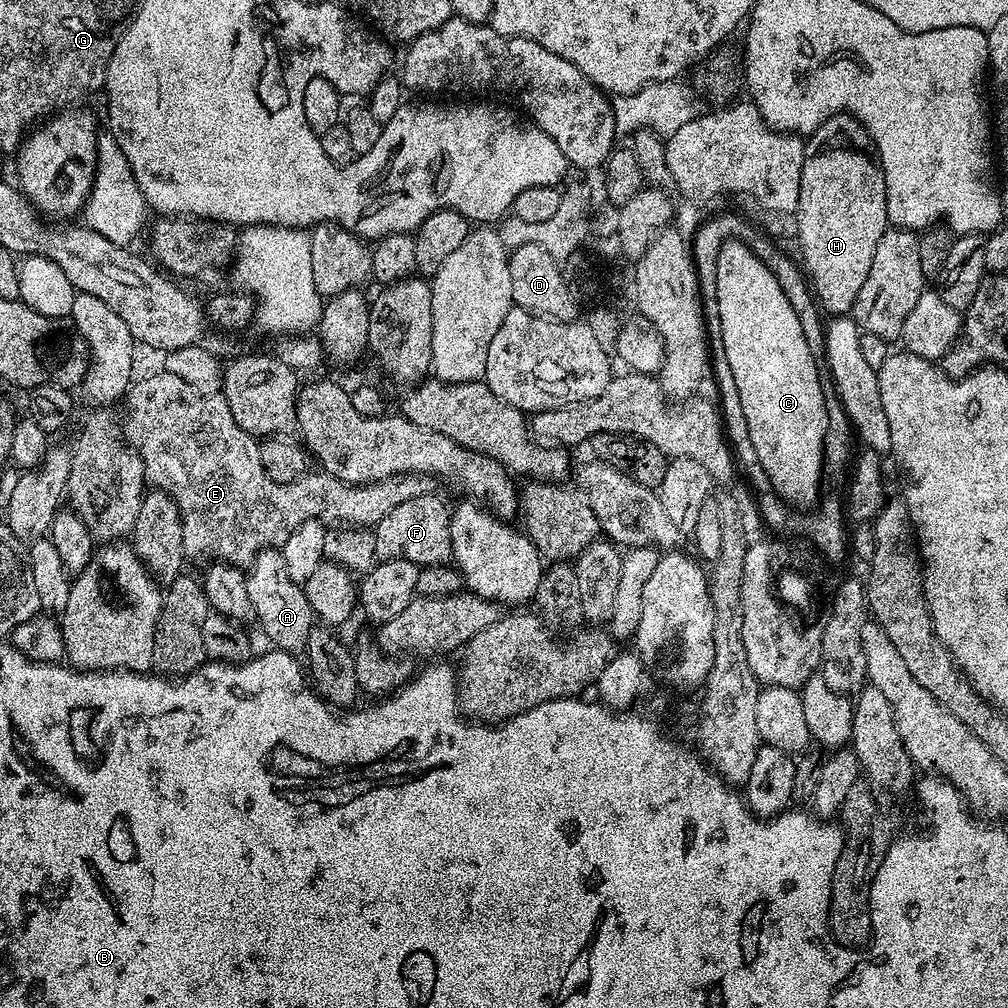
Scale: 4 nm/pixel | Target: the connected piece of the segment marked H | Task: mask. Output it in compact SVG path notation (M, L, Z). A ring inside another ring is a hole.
M847 114L826 118L826 122L822 122L822 126L818 126L818 130L807 137L804 145L800 197L794 213L796 232L800 235L799 259L819 307L825 313L832 312L828 314L851 313L858 298L858 290L862 290L862 282L866 282L870 274L870 262L874 262L878 238L882 238L882 234L890 227L884 172L880 168L879 159L870 151L872 147L872 137L868 131Z

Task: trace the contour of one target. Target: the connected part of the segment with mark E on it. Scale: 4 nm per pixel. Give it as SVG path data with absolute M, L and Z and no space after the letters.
M163 370L139 380L140 377L126 393L128 409L124 416L122 412L124 439L140 455L145 481L153 489L172 497L178 506L185 557L248 566L265 548L284 545L291 532L307 520L349 520L352 526L374 526L386 518L390 510L402 506L402 502L422 495L422 478L416 472L391 476L373 484L348 484L344 488L296 488L292 484L276 484L262 466L257 437L234 422L234 414L230 414L230 406L220 392L202 394L194 390L190 382L182 382L182 378Z

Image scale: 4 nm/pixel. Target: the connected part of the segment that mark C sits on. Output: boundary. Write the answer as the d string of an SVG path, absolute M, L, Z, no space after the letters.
M735 238L725 240L718 250L716 270L722 346L726 350L726 362L730 362L730 374L734 374L734 386L738 386L742 414L746 414L746 425L755 453L772 484L772 492L789 505L797 504L797 509L811 509L822 496L828 411L822 398L822 382L818 382L816 359L814 354L810 354L806 334L802 334L802 322L798 322L798 314L794 314L790 298L782 294L782 286L778 286L776 275L756 257L749 244Z

